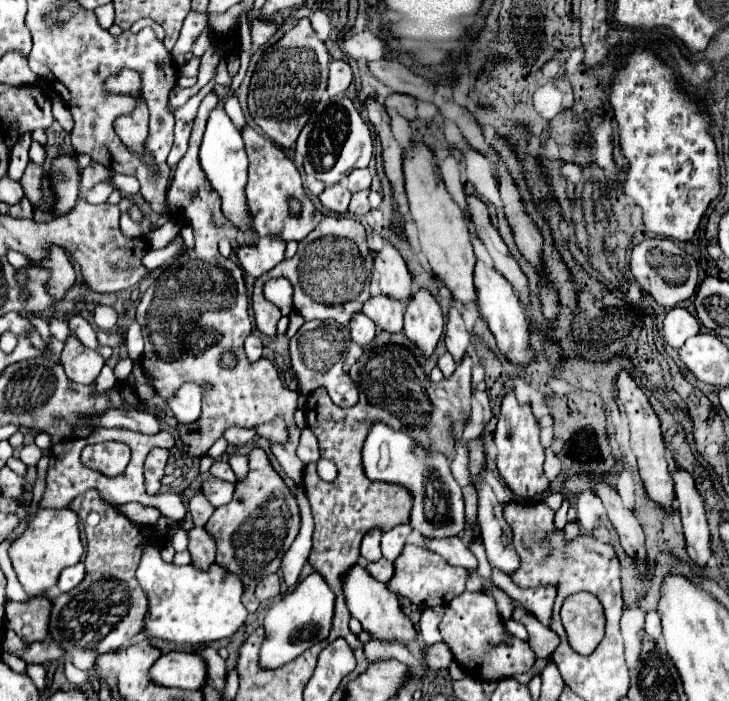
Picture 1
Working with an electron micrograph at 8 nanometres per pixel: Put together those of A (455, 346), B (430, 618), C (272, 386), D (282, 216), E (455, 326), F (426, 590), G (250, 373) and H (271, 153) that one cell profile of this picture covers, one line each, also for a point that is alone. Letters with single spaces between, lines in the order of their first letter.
A E
B
C G
D H
F

